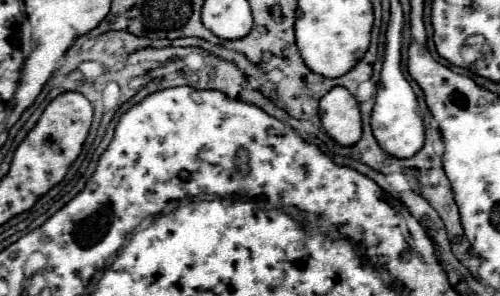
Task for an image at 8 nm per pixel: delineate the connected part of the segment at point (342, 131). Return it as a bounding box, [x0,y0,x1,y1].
[319,88,361,146]

